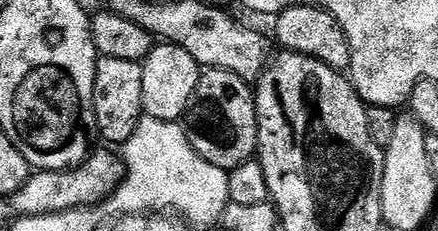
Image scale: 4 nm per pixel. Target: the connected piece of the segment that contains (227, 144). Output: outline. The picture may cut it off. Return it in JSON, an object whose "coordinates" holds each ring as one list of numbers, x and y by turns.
{"coordinates":[[220,68,200,71,197,90,187,107,187,115,181,121,189,142,205,162,228,170,252,159,259,150,257,110,253,88,237,74]]}

